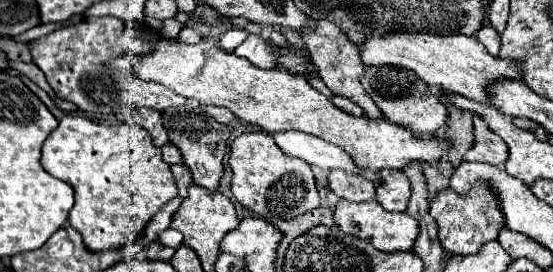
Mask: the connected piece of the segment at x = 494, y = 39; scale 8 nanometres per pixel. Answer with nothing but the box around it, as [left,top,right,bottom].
[475,24,501,56]

